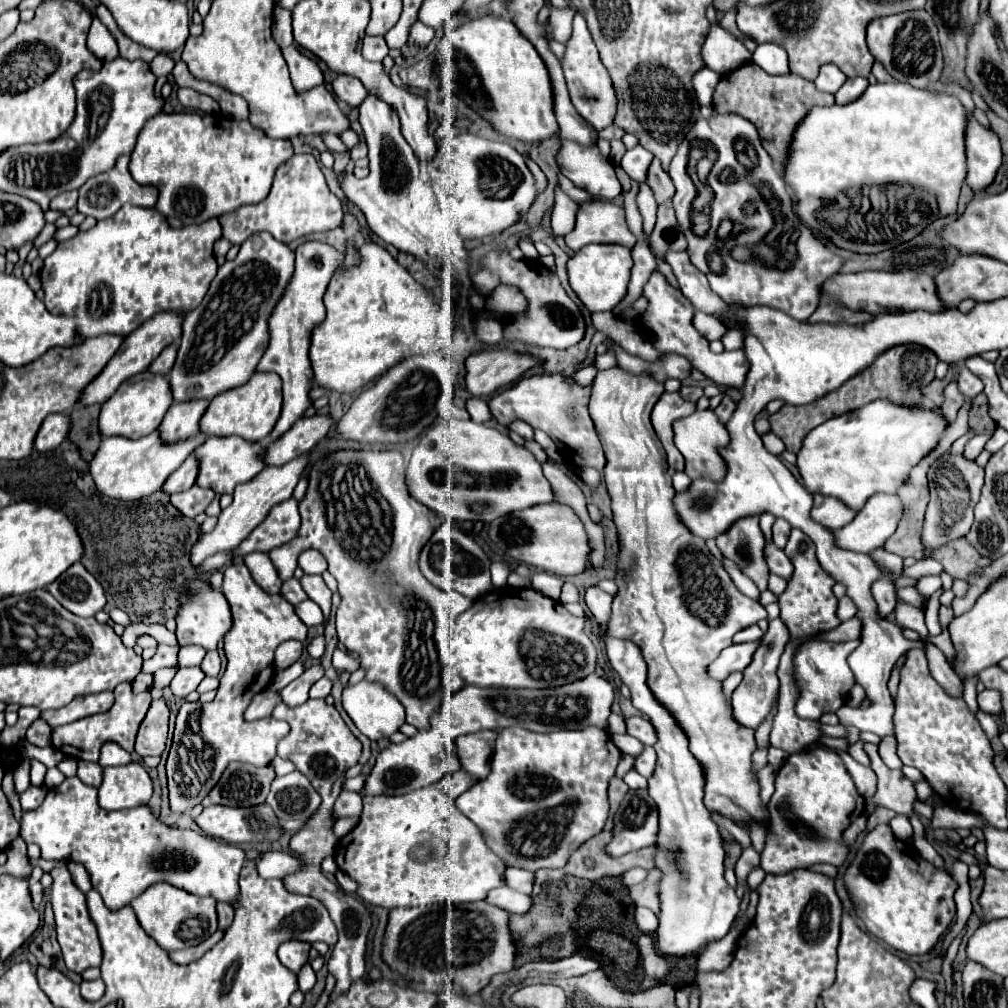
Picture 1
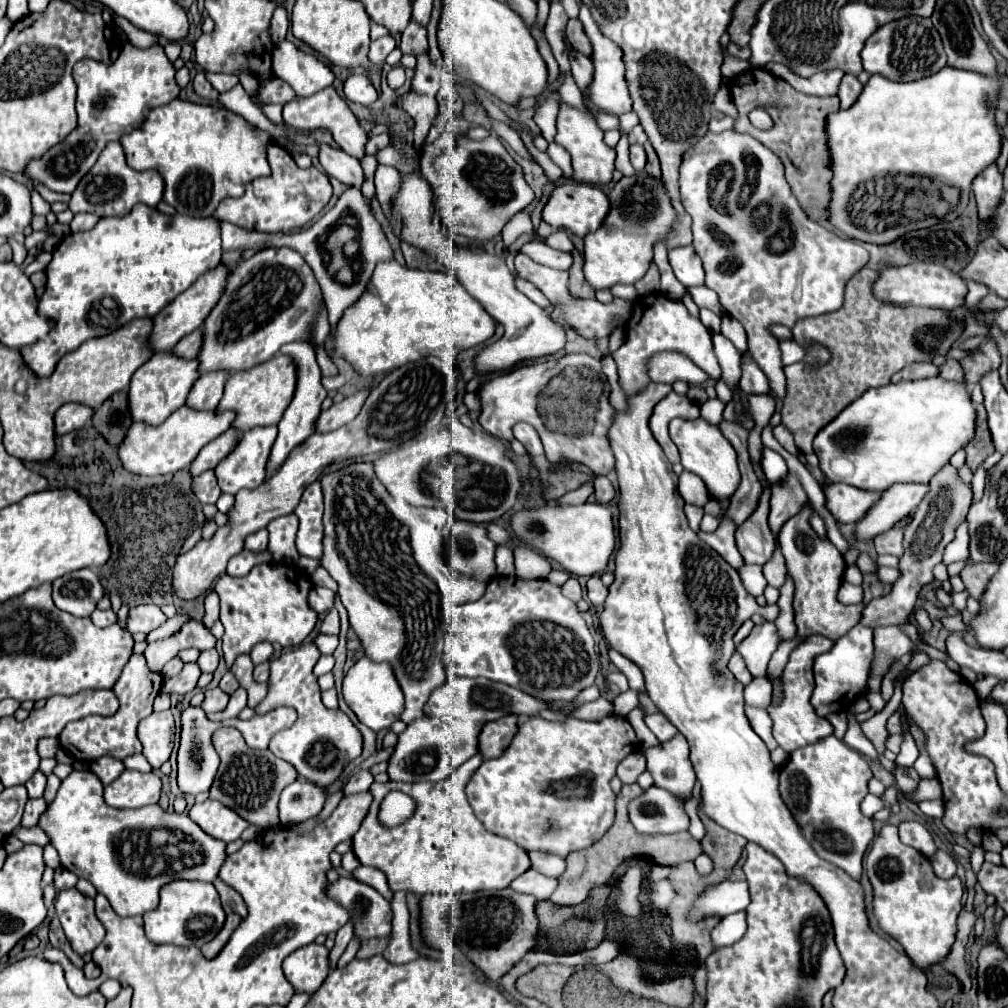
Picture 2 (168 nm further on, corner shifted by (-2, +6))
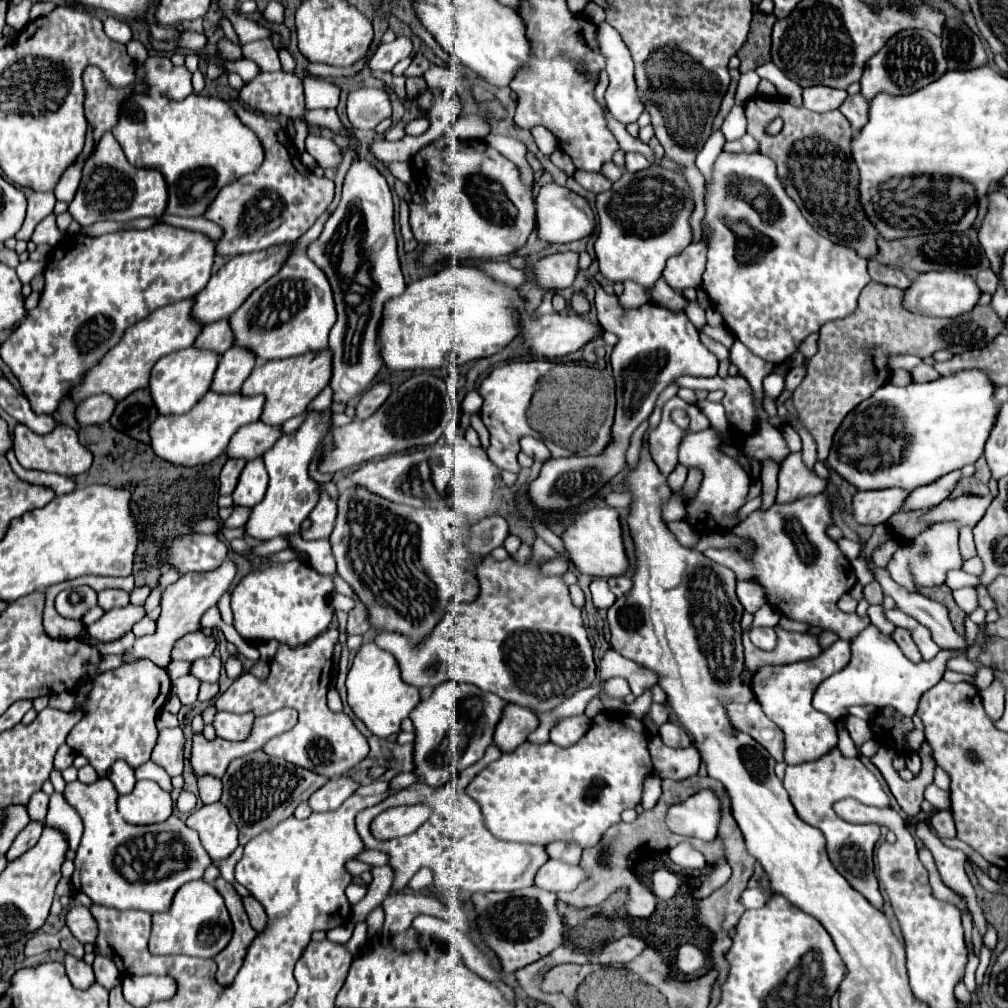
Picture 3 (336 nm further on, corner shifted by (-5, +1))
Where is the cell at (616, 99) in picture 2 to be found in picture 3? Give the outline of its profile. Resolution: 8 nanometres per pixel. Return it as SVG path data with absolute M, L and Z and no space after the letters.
M607 22L599 24L599 44L601 44L601 50L607 58L607 74L609 74L609 88L605 92L605 102L607 102L607 108L611 112L611 116L615 120L619 120L621 124L631 124L631 122L637 122L637 118L641 116L641 112L645 110L643 102L639 100L637 96L637 86L635 86L635 78L633 78L633 60L631 60L631 52L627 50L625 42L621 40L619 32L609 26Z

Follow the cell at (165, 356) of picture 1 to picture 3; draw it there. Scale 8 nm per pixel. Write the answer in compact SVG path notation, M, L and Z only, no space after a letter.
M221 318L203 328L199 338L195 340L195 346L207 346L207 350L219 350L219 354L223 354L233 346L233 340L235 336L229 318Z

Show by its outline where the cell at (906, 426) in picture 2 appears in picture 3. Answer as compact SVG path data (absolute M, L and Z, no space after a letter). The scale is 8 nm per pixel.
M961 370L951 376L941 376L933 382L909 384L903 388L885 384L845 416L839 430L835 432L827 466L839 472L859 490L915 490L919 486L939 480L953 470L975 464L983 456L983 446L999 414L999 404L995 404L993 400L995 388L997 386L983 370Z

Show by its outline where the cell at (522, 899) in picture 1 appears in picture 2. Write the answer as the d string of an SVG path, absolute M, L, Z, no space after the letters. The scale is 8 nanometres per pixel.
M528 869L526 873L522 873L520 877L516 877L510 883L510 889L516 893L526 893L526 895L534 895L536 899L548 899L552 889L556 887L556 879L552 877L544 877L540 873L536 873L534 869Z

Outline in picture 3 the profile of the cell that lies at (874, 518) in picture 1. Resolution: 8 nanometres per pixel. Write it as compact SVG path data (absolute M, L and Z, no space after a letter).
M955 470L955 472L949 472L947 476L941 476L933 484L913 490L911 498L907 498L907 506L903 510L921 510L921 508L933 508L933 506L941 504L945 498L949 498L949 494L953 492L953 488L957 486L959 480L961 480L961 470Z

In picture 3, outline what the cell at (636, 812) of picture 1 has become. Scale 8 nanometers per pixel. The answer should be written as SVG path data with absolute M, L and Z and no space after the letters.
M701 790L687 798L687 802L671 806L667 812L667 826L675 834L711 842L717 836L721 820L721 800L713 790Z

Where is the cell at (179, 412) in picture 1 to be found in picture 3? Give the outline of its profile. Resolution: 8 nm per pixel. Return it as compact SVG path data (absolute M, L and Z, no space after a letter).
M231 346L221 360L219 360L219 370L215 372L215 382L211 390L215 392L235 392L241 388L241 384L247 380L251 370L255 368L257 358L251 350L241 348L241 346Z

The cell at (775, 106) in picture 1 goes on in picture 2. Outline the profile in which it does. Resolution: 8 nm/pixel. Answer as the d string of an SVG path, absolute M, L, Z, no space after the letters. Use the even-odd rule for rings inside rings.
M752 67L744 75L732 79L730 83L732 89L732 99L738 109L738 117L734 127L738 131L746 131L752 137L756 137L762 145L766 145L772 153L780 157L780 161L786 167L786 181L792 187L792 193L796 195L798 203L802 209L816 221L826 221L828 219L828 181L830 181L830 169L826 167L828 163L828 153L826 153L826 135L824 135L824 119L830 111L836 111L840 107L840 101L836 95L832 97L814 97L806 93L798 93L792 85L788 85L784 79L772 75L764 67ZM752 109L766 109L766 113L772 117L774 125L768 131L756 129L748 113Z

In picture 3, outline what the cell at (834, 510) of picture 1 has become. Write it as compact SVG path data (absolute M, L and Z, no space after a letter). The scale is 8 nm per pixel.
M887 488L857 492L853 498L853 516L861 524L885 524L893 514L903 510L909 490Z

